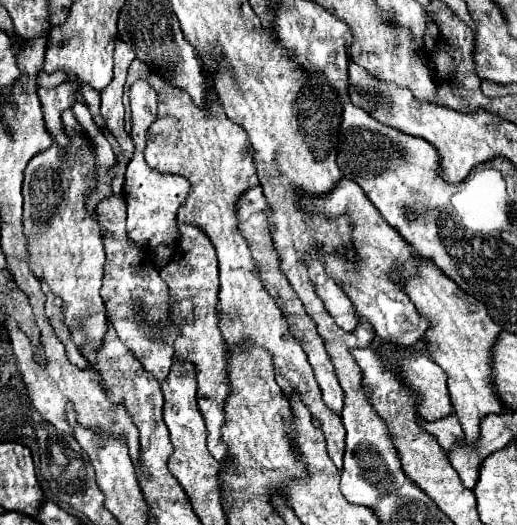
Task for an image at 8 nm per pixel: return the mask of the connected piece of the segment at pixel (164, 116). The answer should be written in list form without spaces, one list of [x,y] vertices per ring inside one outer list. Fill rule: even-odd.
[[[133,61],[133,65],[129,67],[129,75],[127,75],[127,83],[125,83],[125,93],[123,93],[123,105],[125,105],[125,111],[127,111],[127,113],[125,113],[125,121],[127,121],[127,125],[131,125],[131,109],[129,109],[129,87],[131,87],[131,85],[133,85],[133,81],[137,81],[137,79],[145,79],[145,81],[147,81],[147,83],[151,85],[151,89],[153,89],[153,91],[157,93],[157,99],[159,99],[159,107],[157,107],[157,115],[155,115],[155,121],[151,123],[151,127],[149,127],[149,133],[147,133],[147,147],[145,147],[145,161],[147,161],[147,165],[149,165],[149,167],[153,167],[153,169],[157,169],[157,171],[161,171],[161,173],[173,173],[173,175],[181,175],[181,177],[185,177],[185,179],[187,179],[187,181],[191,183],[191,189],[189,189],[189,197],[187,197],[187,201],[185,201],[185,205],[183,205],[183,207],[179,207],[179,211],[177,211],[177,223],[191,223],[191,225],[195,225],[195,227],[201,227],[201,231],[203,231],[203,233],[205,233],[205,235],[207,235],[207,237],[211,239],[211,243],[213,243],[213,247],[215,247],[215,251],[217,251],[217,257],[219,257],[219,279],[221,279],[221,287],[219,287],[219,301],[217,301],[217,311],[221,311],[221,315],[225,315],[225,319],[221,321],[221,333],[225,335],[225,343],[227,343],[227,345],[233,345],[233,343],[239,343],[239,341],[253,341],[253,343],[257,343],[257,345],[261,345],[261,347],[265,347],[265,349],[269,349],[269,351],[273,353],[273,363],[275,363],[275,379],[277,379],[277,383],[279,383],[279,387],[283,389],[283,393],[285,393],[285,397],[289,397],[289,395],[291,395],[291,391],[297,391],[297,393],[299,393],[299,397],[301,397],[301,401],[305,403],[305,407],[307,407],[307,409],[311,411],[311,415],[313,415],[313,417],[317,417],[317,419],[321,421],[321,429],[323,429],[323,433],[325,433],[325,439],[327,439],[327,449],[329,449],[329,455],[331,455],[331,459],[333,459],[333,463],[335,463],[335,465],[337,465],[337,467],[341,469],[341,465],[343,465],[343,451],[345,451],[345,427],[343,427],[343,423],[341,423],[341,415],[339,415],[339,413],[335,413],[335,411],[329,411],[329,407],[325,407],[325,403],[323,403],[323,399],[321,399],[321,389],[317,387],[317,381],[313,379],[313,369],[309,367],[309,361],[305,359],[305,351],[303,351],[303,349],[301,349],[301,345],[299,345],[299,343],[297,343],[297,341],[293,339],[293,335],[291,335],[291,331],[289,331],[289,325],[287,325],[287,321],[285,321],[285,315],[281,313],[281,309],[279,309],[279,307],[277,307],[277,305],[273,303],[273,299],[271,299],[271,297],[269,297],[269,293],[265,291],[265,287],[263,287],[263,283],[261,283],[261,277],[259,277],[259,271],[257,271],[257,265],[255,265],[255,261],[253,261],[253,257],[251,257],[251,253],[249,253],[249,247],[247,247],[247,241],[245,241],[245,239],[241,237],[241,233],[239,233],[239,229],[237,229],[237,213],[235,213],[235,203],[237,203],[237,199],[239,199],[239,195],[243,195],[243,191],[247,191],[249,187],[255,187],[255,185],[259,185],[259,179],[257,179],[257,171],[255,171],[255,167],[253,167],[253,149],[251,149],[251,145],[249,145],[249,139],[247,139],[247,135],[245,135],[245,131],[241,131],[241,127],[239,127],[239,125],[235,125],[233,121],[229,121],[229,119],[227,119],[227,115],[225,115],[225,113],[221,111],[221,105],[219,105],[219,100],[217,99],[217,97],[211,96],[211,95],[215,95],[215,92],[213,89],[213,86],[212,88],[210,88],[210,82],[212,81],[209,80],[209,73],[207,73],[207,69],[205,68],[204,68],[204,75],[207,81],[209,81],[209,85],[207,87],[207,92],[209,93],[209,105],[207,105],[205,109],[171,109],[171,87],[167,87],[167,83],[163,83],[163,79],[161,79],[161,77],[157,77],[157,75],[153,75],[153,73],[151,73],[149,69],[147,69],[147,65],[145,65],[145,63],[139,63],[139,61]]]

